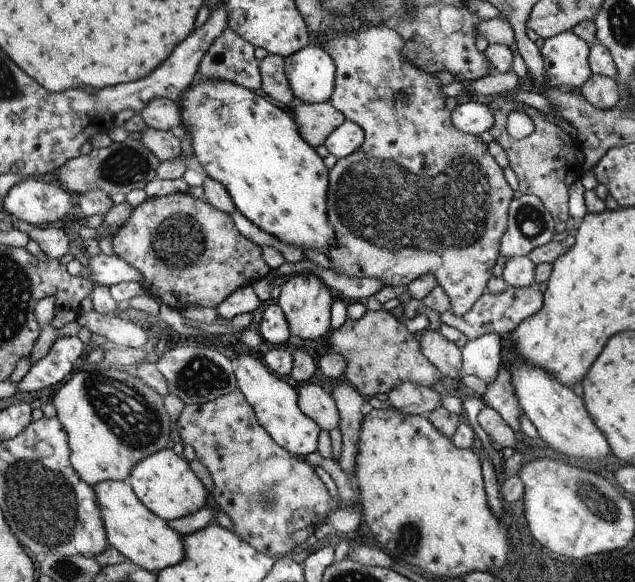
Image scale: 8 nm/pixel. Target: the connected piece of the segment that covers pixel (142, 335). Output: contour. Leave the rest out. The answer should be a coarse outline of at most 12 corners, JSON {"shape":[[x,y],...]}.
{"shape":[[81,312],[81,328],[117,347],[143,348],[147,334],[118,314]]}

